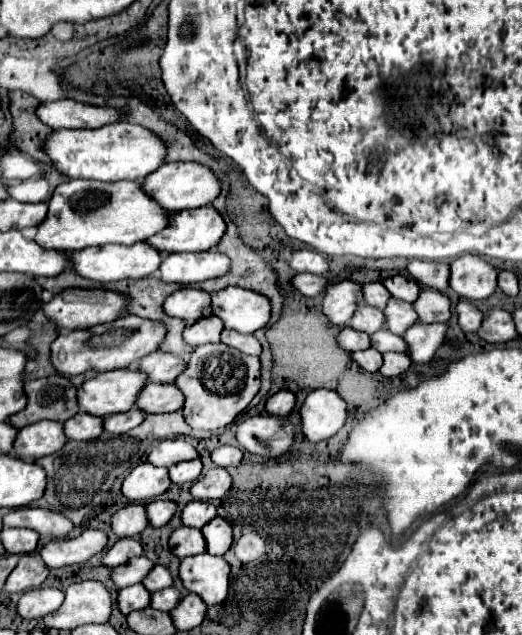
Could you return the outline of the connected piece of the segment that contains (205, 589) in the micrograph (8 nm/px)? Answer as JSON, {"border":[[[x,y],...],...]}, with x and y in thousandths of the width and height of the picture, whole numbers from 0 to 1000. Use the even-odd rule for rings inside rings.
{"border":[[[398,869],[360,876],[345,885],[341,904],[352,926],[379,935],[395,954],[421,951],[437,939],[441,891],[425,876],[402,876]]]}

